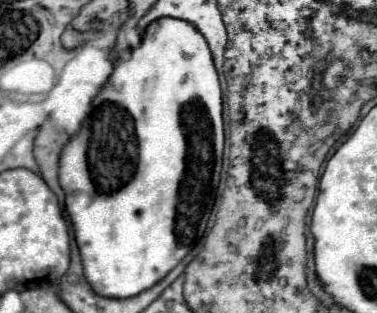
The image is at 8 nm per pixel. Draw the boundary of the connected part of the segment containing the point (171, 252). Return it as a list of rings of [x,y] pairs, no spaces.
[[[160,17],[152,21],[138,47],[130,51],[128,59],[118,59],[114,65],[112,75],[108,77],[108,83],[100,89],[100,93],[92,101],[92,111],[88,119],[82,123],[80,131],[70,137],[70,141],[64,145],[60,153],[60,169],[58,169],[58,179],[60,187],[66,195],[64,205],[66,213],[72,221],[72,229],[76,235],[76,243],[82,255],[82,265],[84,265],[84,277],[86,281],[98,291],[98,295],[106,297],[130,297],[138,295],[140,291],[152,287],[162,279],[170,269],[174,269],[190,251],[192,247],[202,239],[212,205],[214,205],[214,195],[216,187],[220,181],[220,169],[222,169],[222,149],[224,149],[224,129],[222,129],[222,91],[220,91],[220,81],[218,73],[212,61],[210,47],[204,39],[204,35],[196,29],[196,25],[184,21],[184,19],[174,19],[174,17]]]

